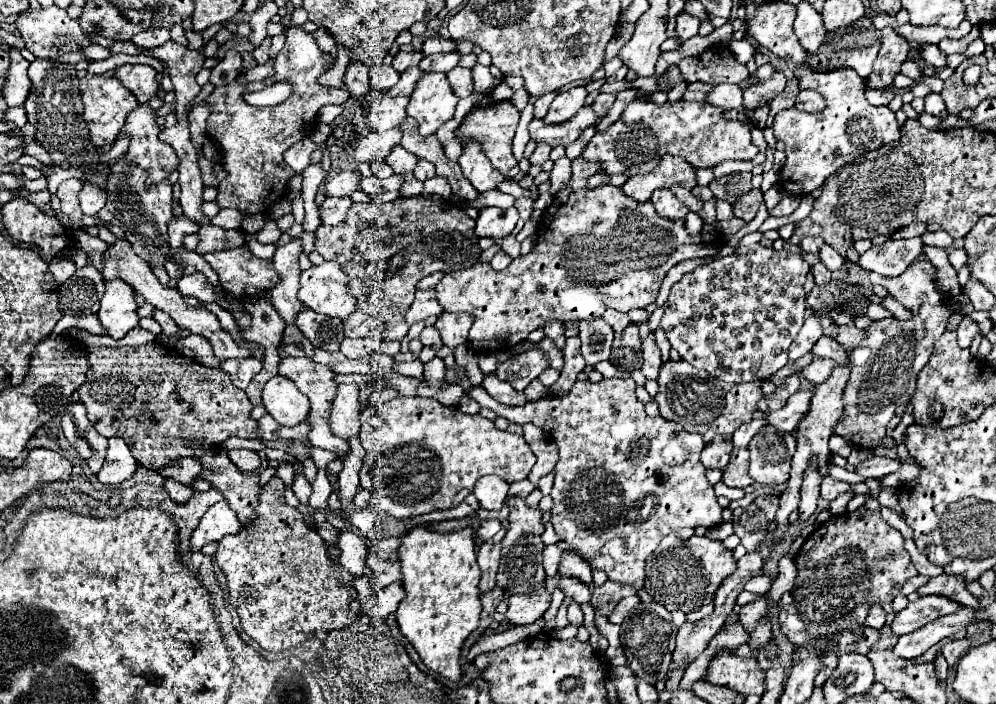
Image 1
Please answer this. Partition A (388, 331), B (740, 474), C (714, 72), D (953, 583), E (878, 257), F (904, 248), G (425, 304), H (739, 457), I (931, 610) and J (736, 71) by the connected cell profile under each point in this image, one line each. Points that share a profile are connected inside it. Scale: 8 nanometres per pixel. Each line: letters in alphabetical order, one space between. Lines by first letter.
A
B H
C J
D
E F
G
I

